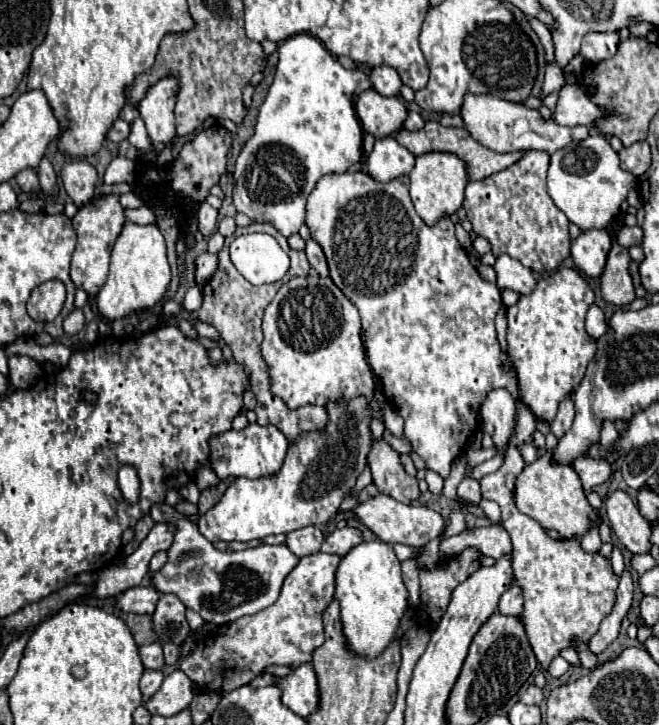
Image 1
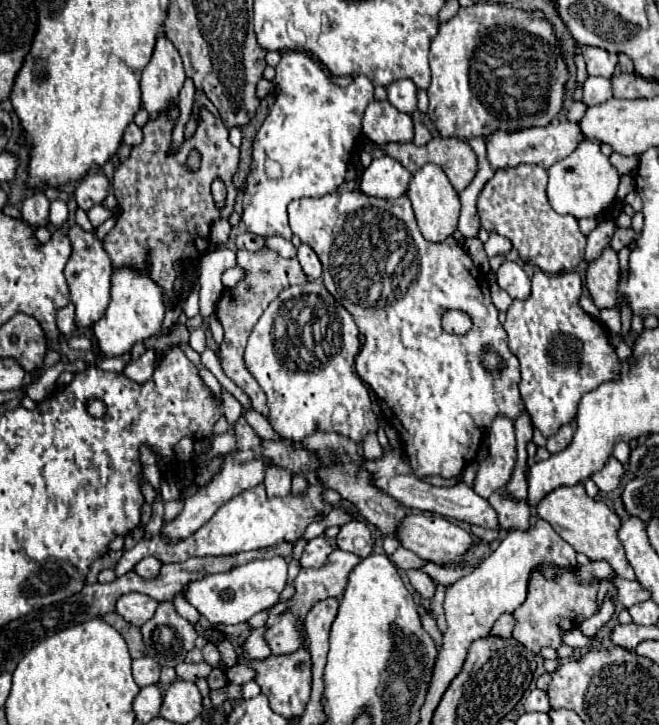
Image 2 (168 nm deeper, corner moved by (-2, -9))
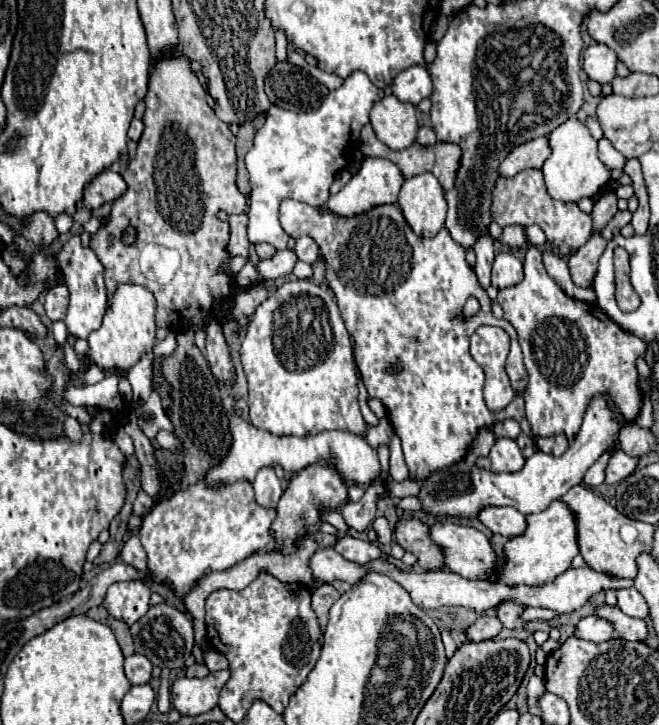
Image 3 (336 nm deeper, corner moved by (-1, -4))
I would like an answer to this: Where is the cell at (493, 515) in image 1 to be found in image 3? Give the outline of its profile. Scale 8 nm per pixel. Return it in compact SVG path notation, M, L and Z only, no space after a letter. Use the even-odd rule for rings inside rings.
M562 500L552 502L546 510L538 514L528 514L528 528L524 534L506 542L504 564L502 564L502 582L516 584L546 584L566 572L574 556L580 554L576 540L576 518L570 512L568 504Z

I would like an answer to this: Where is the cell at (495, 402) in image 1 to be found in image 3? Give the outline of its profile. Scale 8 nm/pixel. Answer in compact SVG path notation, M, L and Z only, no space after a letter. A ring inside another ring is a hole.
M498 438L490 450L494 472L518 472L524 464L522 450L510 438Z

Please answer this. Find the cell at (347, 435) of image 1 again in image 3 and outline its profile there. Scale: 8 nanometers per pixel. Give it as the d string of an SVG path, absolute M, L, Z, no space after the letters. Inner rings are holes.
M198 480L198 484L176 492L168 500L160 500L142 520L140 540L148 554L148 574L162 584L174 588L178 598L186 596L196 584L214 570L228 570L238 560L244 560L256 550L272 542L270 526L276 510L264 510L254 502L254 488L250 482L236 480L212 488Z

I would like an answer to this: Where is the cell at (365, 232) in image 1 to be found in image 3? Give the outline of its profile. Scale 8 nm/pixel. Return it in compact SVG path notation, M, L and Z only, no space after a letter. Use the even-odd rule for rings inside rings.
M282 200L280 204L280 224L284 232L292 238L308 234L320 246L326 258L326 278L328 286L336 294L342 320L348 334L354 340L356 366L364 378L370 398L380 398L388 410L388 418L394 426L396 436L402 440L402 452L410 470L408 480L424 480L432 472L442 470L464 458L468 446L476 438L478 430L492 428L496 422L508 418L524 418L524 398L522 392L528 384L526 368L522 362L522 350L518 344L516 330L510 322L498 320L492 314L492 304L486 292L480 288L474 270L464 260L464 248L452 240L452 236L442 228L434 238L420 238L406 224L400 208L396 204L376 206L354 218L332 216L326 208L314 208L298 200ZM476 296L482 310L474 318L462 318L462 306L466 298ZM480 326L500 326L510 336L510 354L506 358L506 372L516 392L514 400L500 412L490 412L482 398L484 370L470 356L468 344L470 336ZM392 364L402 368L400 374L386 374L384 370Z

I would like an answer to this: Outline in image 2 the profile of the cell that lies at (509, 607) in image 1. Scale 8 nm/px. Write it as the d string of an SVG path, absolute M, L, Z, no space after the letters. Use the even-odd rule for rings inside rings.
M503 613L497 623L493 625L491 629L491 635L497 635L497 637L511 637L511 631L515 627L515 617L513 613Z

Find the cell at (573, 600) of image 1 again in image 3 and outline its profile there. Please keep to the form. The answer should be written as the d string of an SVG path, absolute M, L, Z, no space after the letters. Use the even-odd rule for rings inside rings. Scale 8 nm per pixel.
M506 602L498 608L498 618L500 622L506 626L506 628L512 628L512 630L520 630L524 628L524 620L520 618L520 612L524 610L524 606L518 606L514 602Z

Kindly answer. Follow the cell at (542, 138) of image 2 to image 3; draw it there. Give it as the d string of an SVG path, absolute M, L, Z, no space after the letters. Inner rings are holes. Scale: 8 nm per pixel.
M534 138L526 144L516 146L500 164L500 176L516 176L526 168L542 168L544 160L550 156L548 138Z

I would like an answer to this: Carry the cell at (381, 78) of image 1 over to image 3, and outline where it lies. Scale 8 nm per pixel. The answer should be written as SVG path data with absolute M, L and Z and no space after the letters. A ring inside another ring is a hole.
M412 66L404 72L400 72L392 82L394 96L402 102L418 104L422 98L428 98L432 94L432 80L426 66Z

